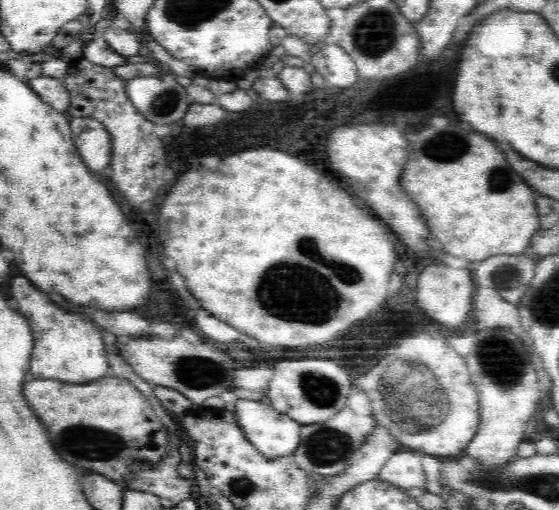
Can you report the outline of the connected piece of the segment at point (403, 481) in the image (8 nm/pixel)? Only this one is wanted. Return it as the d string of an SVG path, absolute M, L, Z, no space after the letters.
M395 451L379 471L377 479L400 488L424 487L427 483L425 471L421 464L422 452Z

